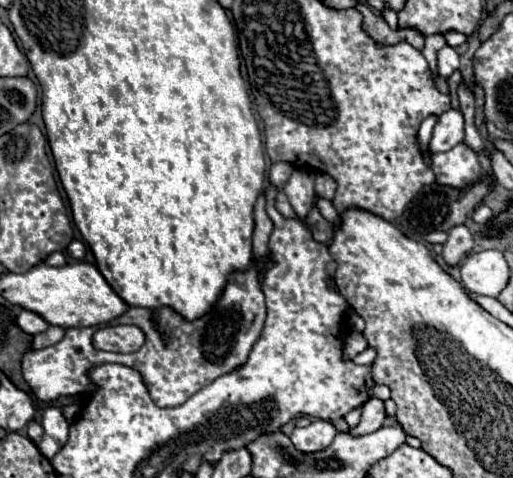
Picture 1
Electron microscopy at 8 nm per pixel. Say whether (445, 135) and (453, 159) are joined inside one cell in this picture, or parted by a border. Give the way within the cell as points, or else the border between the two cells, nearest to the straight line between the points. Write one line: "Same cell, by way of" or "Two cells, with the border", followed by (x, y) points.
Two cells, with the border (431, 154), (435, 154), (436, 152), (447, 152), (448, 150), (451, 150), (454, 146), (456, 146), (456, 144), (459, 144), (460, 142), (464, 141)

